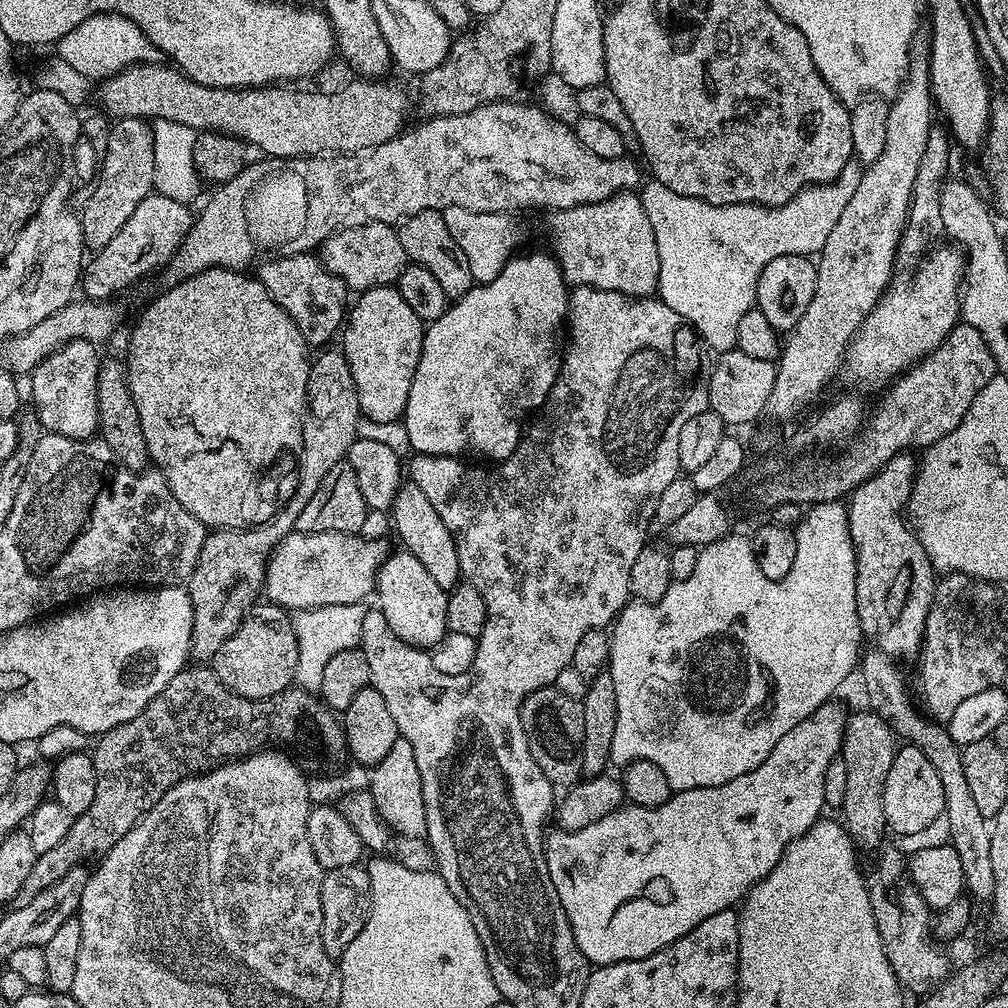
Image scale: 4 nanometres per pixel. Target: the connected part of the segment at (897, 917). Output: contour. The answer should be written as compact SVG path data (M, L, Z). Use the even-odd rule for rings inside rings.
M883 852L879 853L881 856L876 865L867 869L866 883L884 953L901 985L908 987L909 984L912 988L919 984L935 986L949 975L950 967L943 950L935 944L933 909L929 908L926 898L918 894L918 886L914 886L908 876L905 853Z

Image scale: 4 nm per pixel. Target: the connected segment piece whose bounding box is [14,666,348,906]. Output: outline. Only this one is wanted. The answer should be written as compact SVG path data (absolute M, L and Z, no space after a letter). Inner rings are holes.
M211 666L184 667L174 674L174 678L170 678L170 682L166 682L166 686L162 686L158 695L144 707L142 714L130 718L130 722L122 722L122 726L114 726L97 739L100 741L96 744L96 752L91 753L97 774L94 802L90 803L84 814L73 819L66 838L62 838L54 850L46 850L46 854L37 856L26 883L22 885L22 890L18 890L15 906L26 906L26 902L42 894L42 890L47 890L49 886L54 886L54 882L70 874L70 870L87 865L87 860L103 858L115 846L118 838L130 834L134 825L148 813L154 802L158 802L158 798L162 798L162 794L166 794L166 790L187 776L203 774L217 764L251 756L261 751L268 739L277 740L280 744L304 744L305 758L320 768L327 764L343 765L348 756L348 743L344 741L341 721L319 695L293 686L268 700L251 700L234 694L234 690L224 685Z

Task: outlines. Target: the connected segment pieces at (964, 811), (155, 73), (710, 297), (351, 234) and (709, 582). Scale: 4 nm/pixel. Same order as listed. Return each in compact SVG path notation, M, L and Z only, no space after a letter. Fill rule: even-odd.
M868 650L858 660L860 680L864 683L864 696L868 699L867 707L877 712L885 720L893 733L901 741L911 747L922 750L926 758L938 770L938 778L942 778L944 791L943 823L948 823L948 836L951 846L958 850L958 858L962 858L962 874L964 886L969 893L973 892L978 899L984 902L991 901L994 894L994 866L990 862L990 838L992 829L989 821L978 810L974 797L970 794L970 786L966 783L966 773L962 770L961 745L950 738L947 727L935 719L923 716L916 709L916 704L904 686L904 678L895 668L893 657L879 650ZM928 719L928 720L927 720ZM904 739L904 740L903 740Z
M137 66L129 68L128 71L120 73L119 76L112 76L109 80L103 81L98 88L98 100L104 103L103 111L112 118L123 118L125 116L138 116L153 120L169 120L178 122L182 126L190 126L198 134L201 132L219 132L221 136L234 136L237 140L243 140L245 145L261 148L263 155L268 158L279 158L281 160L293 160L295 156L323 156L325 154L359 154L369 148L377 148L386 142L390 142L395 136L399 136L405 127L404 119L408 116L408 96L396 84L387 84L389 81L384 78L352 78L345 88L337 92L295 92L292 86L265 86L262 88L215 88L214 86L202 86L194 82L189 76L184 75L179 68L167 66Z
M851 163L829 184L809 184L785 204L773 208L767 208L765 204L713 206L710 202L695 200L686 194L674 194L670 186L645 183L638 195L658 242L660 271L655 273L654 284L660 287L659 299L670 306L670 310L679 312L680 317L696 329L697 337L702 338L705 345L713 344L716 350L735 345L737 322L741 320L742 314L754 307L754 290L758 286L763 264L773 256L785 255L786 250L815 249L823 244L830 235L832 225L838 222L842 210L846 210L846 202L854 195L861 170L859 163Z
M370 222L366 226L339 229L320 245L318 258L324 263L324 268L330 270L330 274L334 274L349 290L387 288L395 285L397 278L402 274L402 270L410 262L406 250L402 250L399 231L393 225L382 222Z
M831 500L825 504L815 505L814 510L807 513L806 518L801 519L798 524L798 535L796 536L796 549L794 550L794 566L790 570L790 574L786 574L786 578L772 581L766 578L766 574L762 574L762 570L758 570L758 566L752 560L751 543L746 542L740 536L729 534L724 536L720 541L714 544L705 544L703 548L695 553L696 569L685 578L684 581L676 582L666 590L666 594L662 594L662 598L656 604L647 604L645 606L636 606L633 603L627 603L624 611L617 616L614 621L614 629L608 642L608 663L607 671L614 678L614 694L618 694L618 718L614 722L614 734L612 741L608 747L608 754L613 765L623 766L634 762L635 760L649 760L654 762L654 766L658 766L658 770L662 770L662 774L666 774L666 782L670 782L673 792L681 792L682 790L694 790L695 788L705 788L706 786L722 786L722 782L730 782L730 778L738 778L738 774L746 774L750 770L754 770L754 766L762 766L762 762L766 762L766 758L770 754L770 750L774 750L774 746L778 746L778 738L782 738L782 734L786 734L786 730L790 730L794 726L798 726L798 722L802 718L806 718L808 714L814 711L819 705L825 703L826 698L832 692L832 688L836 688L840 684L840 680L844 680L848 676L848 664L855 665L858 660L858 651L856 652L856 636L858 640L858 621L856 618L856 545L851 543L850 534L848 533L848 514L842 510L841 505L837 501Z

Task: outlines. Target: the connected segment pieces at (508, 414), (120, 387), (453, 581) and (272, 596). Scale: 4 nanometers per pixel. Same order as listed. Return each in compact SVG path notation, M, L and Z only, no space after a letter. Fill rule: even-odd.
M544 252L513 255L494 282L476 284L465 296L449 303L442 318L425 327L418 370L414 370L410 398L406 398L402 417L413 453L457 458L481 456L484 462L499 462L514 454L526 421L530 414L543 408L560 373L570 288L564 283L555 256Z
M105 355L98 366L98 414L100 415L98 436L106 446L110 446L113 461L121 469L130 472L145 471L150 464L146 434L142 434L138 406L134 406L134 398L128 385L128 369L121 357L119 360L116 356Z
M401 483L400 487L396 489L396 497L392 503L390 515L394 536L404 543L401 545L406 551L414 554L414 558L418 558L418 562L422 562L422 566L426 566L430 578L434 578L434 582L438 582L438 586L451 590L461 583L458 548L454 538L450 534L450 530L446 530L446 522L442 522L442 518L438 518L438 510L434 510L434 506L430 506L430 498L426 498L426 494L422 494L422 490L417 484Z
M297 532L283 536L278 546L268 558L268 569L264 572L263 595L271 603L285 610L301 608L321 608L322 606L342 606L359 604L373 595L376 576L390 555L389 541L365 540L359 534L351 532Z

